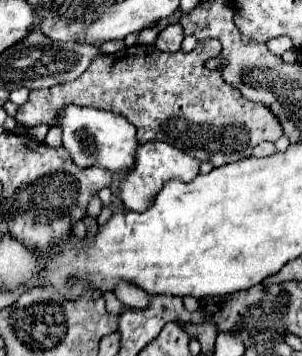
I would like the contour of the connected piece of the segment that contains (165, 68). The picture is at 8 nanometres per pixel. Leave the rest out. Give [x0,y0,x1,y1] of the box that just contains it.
[16,39,282,167]

